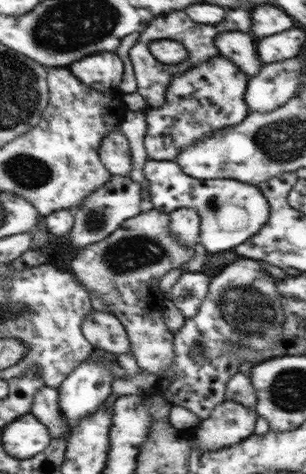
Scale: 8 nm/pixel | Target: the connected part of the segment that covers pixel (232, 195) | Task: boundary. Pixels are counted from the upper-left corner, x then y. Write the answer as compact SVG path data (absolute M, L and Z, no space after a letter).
M149 159L142 171L150 183L149 194L154 208L167 214L180 208L194 208L198 212L201 217L199 243L208 253L220 253L235 248L256 235L268 221L268 203L254 185L230 179L198 180L186 175L175 161Z

